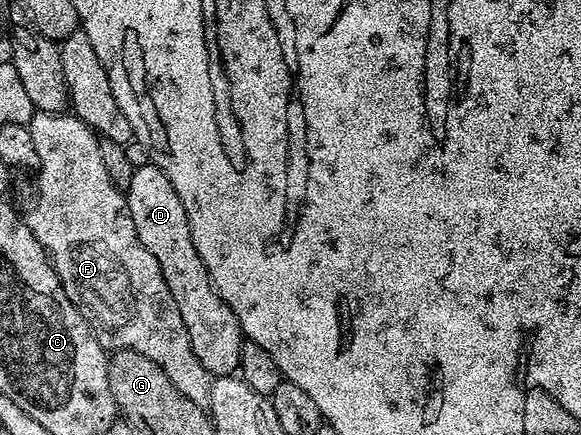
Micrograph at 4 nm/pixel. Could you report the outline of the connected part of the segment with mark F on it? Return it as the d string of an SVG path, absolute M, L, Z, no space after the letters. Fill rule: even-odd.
M38 110L28 128L35 152L39 152L39 169L35 174L37 203L27 214L27 221L35 239L48 254L49 265L59 276L71 304L75 304L107 352L134 350L147 356L147 360L155 360L155 364L167 372L167 380L171 380L187 400L208 407L211 375L199 364L195 352L191 352L191 336L187 336L187 324L183 324L183 316L179 316L179 304L175 304L175 296L171 296L167 280L163 280L163 272L159 272L159 260L143 248L143 240L139 240L139 232L135 232L124 193L115 188L111 176L107 176L103 156L99 156L97 135L72 112L52 114Z

